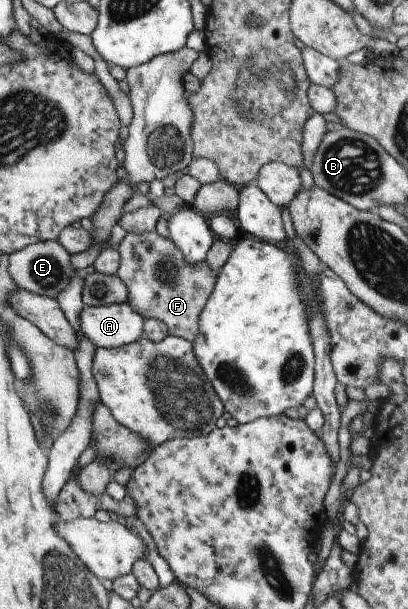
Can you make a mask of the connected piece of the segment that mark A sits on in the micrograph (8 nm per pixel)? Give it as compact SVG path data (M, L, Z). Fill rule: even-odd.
M127 303L85 305L78 314L78 329L96 348L117 348L138 339L145 319Z

